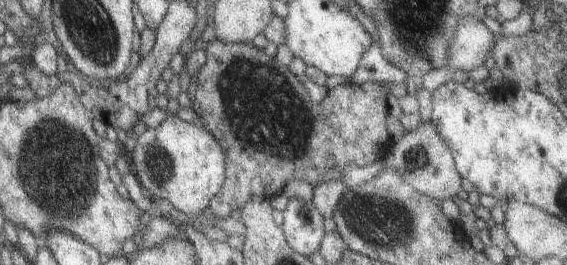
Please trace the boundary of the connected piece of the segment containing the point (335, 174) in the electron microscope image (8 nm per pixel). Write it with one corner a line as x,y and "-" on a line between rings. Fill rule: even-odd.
213,38
205,46
204,53
206,59
203,65
196,72
195,80
195,94
192,99
191,109
199,117
202,127
211,133
211,136
219,143
219,146
225,153
224,175
225,180
222,182
219,192
209,200
208,208
211,214
218,218
225,218
229,215
231,210
241,208
251,197
266,197
274,195
281,191
281,188
286,183
286,180
304,180
309,184
316,185
318,182
337,181
340,180
341,173
349,165
357,165
363,167
371,164
373,161
379,160
387,154
391,146
391,140
386,129
386,116
388,115
388,108
386,104
386,97
388,90
384,89
377,81
366,81
360,85
352,85
351,83
343,83
337,85
333,89
327,90
325,97
318,103
309,99
305,88
301,84
299,77
287,69
273,57
269,57
263,53
261,49
253,47
250,43
224,43
-
327,159
332,160
331,164
327,164

